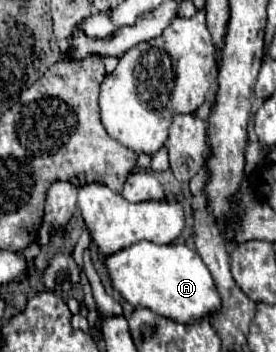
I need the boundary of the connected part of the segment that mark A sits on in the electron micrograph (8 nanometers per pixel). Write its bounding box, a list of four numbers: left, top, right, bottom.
[103,240,221,322]

